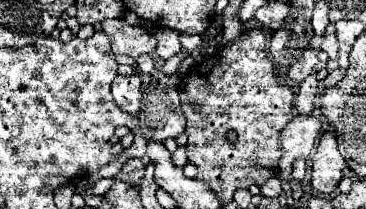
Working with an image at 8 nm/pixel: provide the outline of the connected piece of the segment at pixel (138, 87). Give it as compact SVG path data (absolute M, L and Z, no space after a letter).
M138 74L132 76L116 76L112 82L114 102L128 114L136 116L142 102L142 82Z

